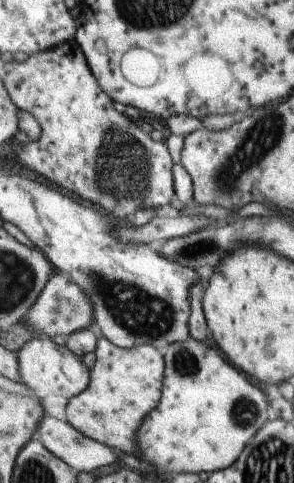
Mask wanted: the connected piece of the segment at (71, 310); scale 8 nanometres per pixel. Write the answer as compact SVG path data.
M59 271L56 275L52 275L37 304L30 309L26 325L35 333L39 333L40 337L52 340L56 335L69 337L86 327L94 328L94 303L69 274Z

